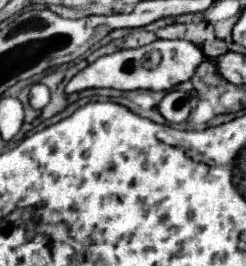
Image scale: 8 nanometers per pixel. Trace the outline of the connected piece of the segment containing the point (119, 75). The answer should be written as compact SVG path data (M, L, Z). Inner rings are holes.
M155 40L154 43L138 49L122 49L112 55L104 55L78 75L74 75L65 87L66 93L76 93L92 87L112 87L120 91L150 89L150 91L170 91L174 85L188 81L198 65L206 61L204 53L186 40ZM160 53L160 61L154 61L152 55Z

